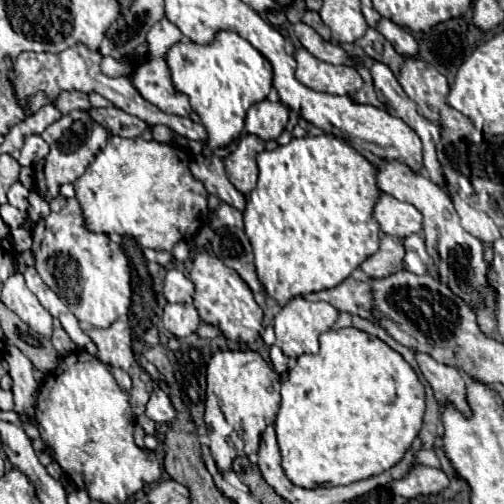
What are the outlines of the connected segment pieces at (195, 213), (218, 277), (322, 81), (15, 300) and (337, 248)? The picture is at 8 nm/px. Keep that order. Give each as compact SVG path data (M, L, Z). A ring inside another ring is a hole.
M109 137L105 149L95 157L95 161L89 165L89 169L73 183L75 187L75 199L81 205L85 227L93 233L117 233L117 235L129 235L133 237L143 249L163 249L171 251L175 243L181 239L189 239L195 235L209 219L209 207L207 207L207 191L189 173L189 153L175 145L175 143L157 143L157 141L145 141L141 137L137 139L123 139L123 137Z
M201 251L193 259L193 269L189 271L189 279L195 283L193 305L199 311L201 321L219 327L225 337L239 343L253 343L257 339L263 321L263 311L255 303L249 285L239 277L235 269L229 269L215 255Z
M299 47L295 51L295 61L295 77L313 91L323 91L331 95L353 95L363 85L357 69L325 63L311 55L305 47Z
M13 273L5 281L1 301L11 311L15 311L35 333L51 337L51 331L53 331L51 315L43 309L43 305L37 301L37 297L27 289L21 273Z
M329 135L293 137L283 147L259 153L257 167L259 181L247 197L243 219L245 233L253 243L257 277L269 297L285 305L293 297L331 289L379 249L379 223L373 219L373 205L379 197L375 169L351 145Z

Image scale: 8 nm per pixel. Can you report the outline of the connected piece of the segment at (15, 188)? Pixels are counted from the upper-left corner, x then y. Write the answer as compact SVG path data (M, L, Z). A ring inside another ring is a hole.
M15 181L11 187L9 187L9 191L7 191L7 199L9 199L9 203L13 205L13 207L17 207L19 211L23 211L25 213L25 209L27 209L27 195L29 195L29 189L25 189L23 185L21 185L21 181Z

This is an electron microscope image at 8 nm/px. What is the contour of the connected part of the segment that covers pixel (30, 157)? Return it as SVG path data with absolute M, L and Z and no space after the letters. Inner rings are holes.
M29 135L29 137L25 137L19 165L23 165L23 167L29 167L31 163L35 165L41 159L45 159L47 153L49 153L49 145L43 141L43 137L41 135Z

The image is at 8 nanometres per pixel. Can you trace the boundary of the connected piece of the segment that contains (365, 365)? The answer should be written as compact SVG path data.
M347 327L347 329L321 333L319 343L321 343L321 349L317 355L301 355L297 359L295 367L289 369L285 381L281 383L281 407L275 417L275 431L277 431L277 443L281 449L281 457L283 457L283 463L281 463L283 471L291 483L305 487L305 489L313 489L317 485L349 485L349 483L355 483L355 481L361 481L361 479L367 479L367 477L373 477L373 475L379 475L379 473L391 469L393 465L397 465L397 461L401 461L405 457L407 449L419 435L423 413L425 413L425 389L423 389L421 381L417 379L411 365L397 351L393 351L389 345L385 345L381 339L371 337L355 327Z

